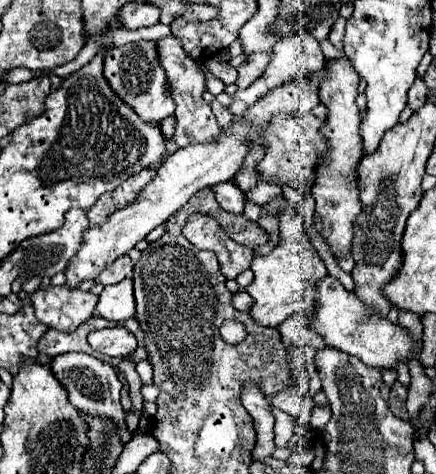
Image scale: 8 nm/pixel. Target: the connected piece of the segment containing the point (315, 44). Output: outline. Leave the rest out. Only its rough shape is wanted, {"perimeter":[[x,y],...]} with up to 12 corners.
{"perimeter":[[293,33],[273,47],[265,73],[237,91],[227,109],[241,115],[287,79],[323,67],[319,41]]}

